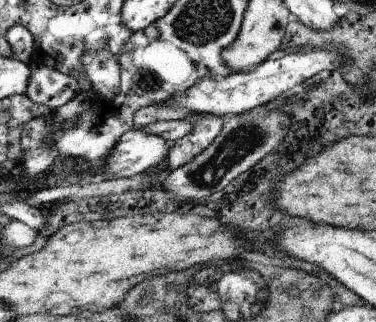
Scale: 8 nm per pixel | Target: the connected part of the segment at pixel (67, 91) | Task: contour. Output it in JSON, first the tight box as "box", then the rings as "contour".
{"box":[24,63,81,110],"contour":[[[35,63],[29,67],[31,74],[24,93],[35,104],[43,104],[55,110],[81,94],[81,86],[72,75]]]}

